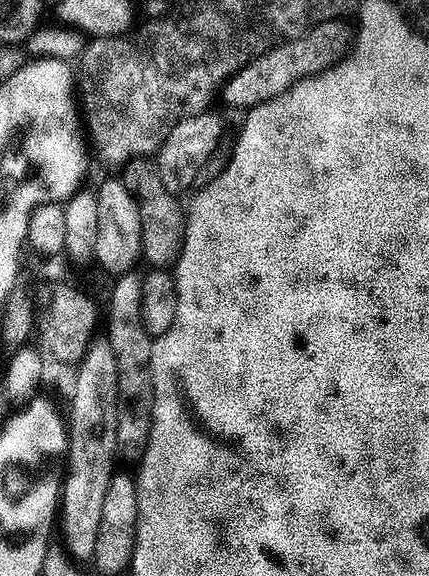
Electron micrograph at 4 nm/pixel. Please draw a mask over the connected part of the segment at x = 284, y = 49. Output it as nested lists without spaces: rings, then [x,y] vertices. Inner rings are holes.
[[[335,20],[323,21],[304,37],[294,43],[282,43],[272,49],[267,49],[260,57],[256,57],[246,67],[225,81],[222,86],[224,101],[232,109],[247,111],[254,105],[261,105],[264,101],[282,95],[296,83],[311,77],[314,73],[321,73],[335,65],[338,60],[336,53],[336,25]]]

